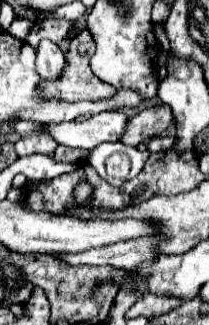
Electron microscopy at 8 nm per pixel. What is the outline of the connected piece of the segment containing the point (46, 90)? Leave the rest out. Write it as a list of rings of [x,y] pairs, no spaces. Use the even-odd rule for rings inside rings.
[[[79,29],[77,35],[69,43],[69,49],[67,49],[67,55],[65,55],[65,67],[63,67],[61,77],[55,79],[55,81],[43,79],[39,83],[39,87],[37,87],[37,91],[35,91],[39,95],[39,99],[47,99],[47,101],[51,101],[51,99],[85,101],[85,99],[97,99],[97,97],[111,97],[115,93],[115,89],[109,83],[99,81],[93,75],[91,67],[89,67],[89,59],[91,59],[93,53],[95,53],[95,41],[93,41],[89,29]]]

